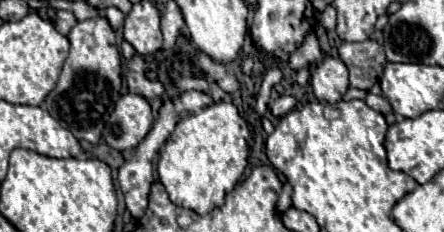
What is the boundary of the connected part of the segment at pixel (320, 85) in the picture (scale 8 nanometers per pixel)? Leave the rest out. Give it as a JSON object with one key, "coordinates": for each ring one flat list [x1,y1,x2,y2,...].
{"coordinates":[[324,58,314,70,310,78,314,96,322,102,338,102,346,94,350,80,348,80,348,70,342,60,338,58]]}

